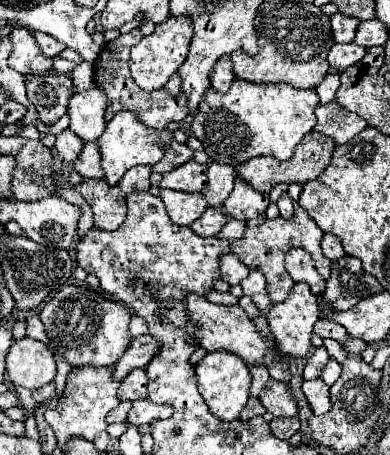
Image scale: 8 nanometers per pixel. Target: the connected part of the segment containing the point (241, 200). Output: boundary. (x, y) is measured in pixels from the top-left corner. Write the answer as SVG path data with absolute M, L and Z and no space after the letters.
M240 177L234 183L234 189L230 197L224 201L224 209L232 219L242 219L248 221L252 217L264 215L266 207L270 205L268 193L258 193L254 187L250 187L246 181Z

